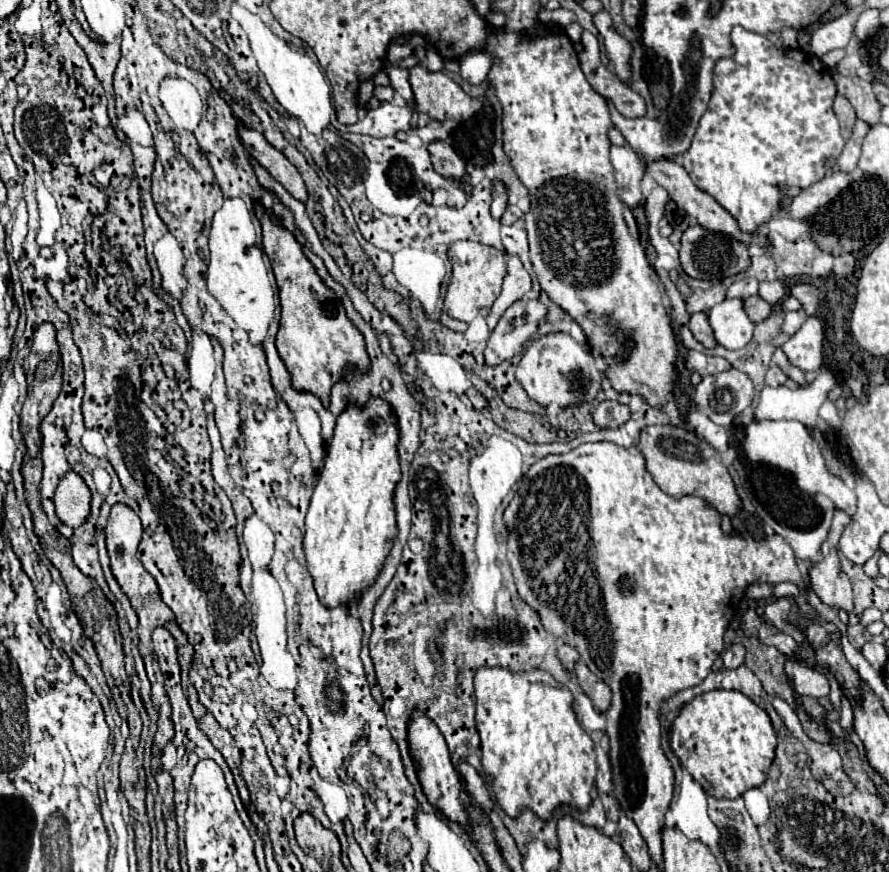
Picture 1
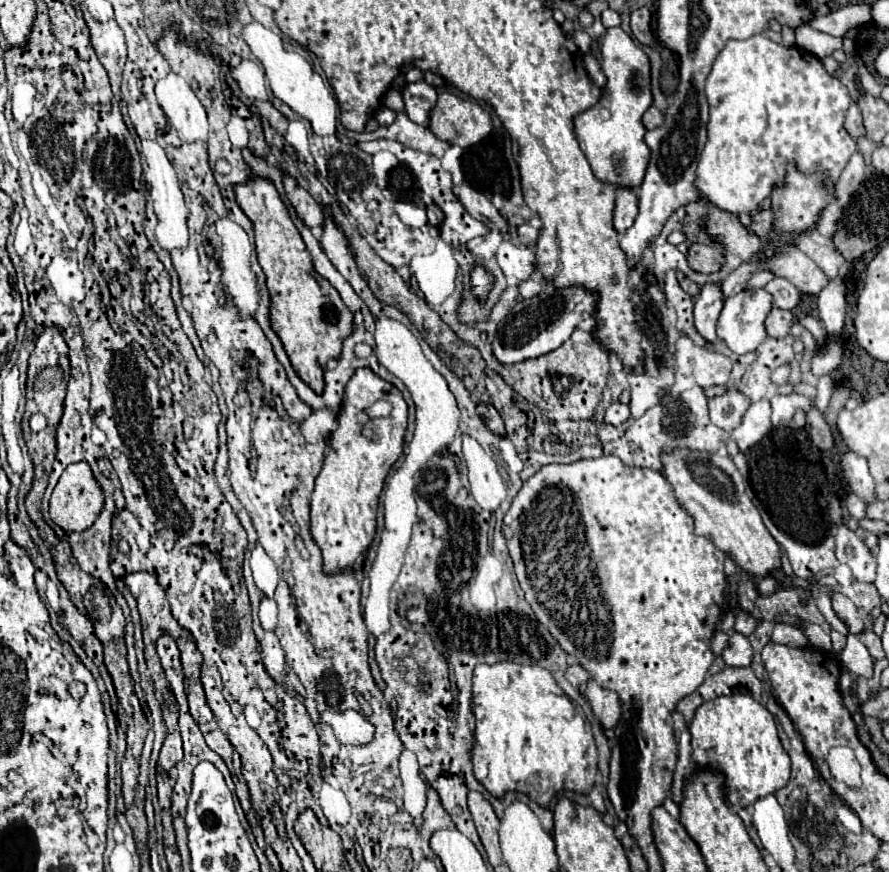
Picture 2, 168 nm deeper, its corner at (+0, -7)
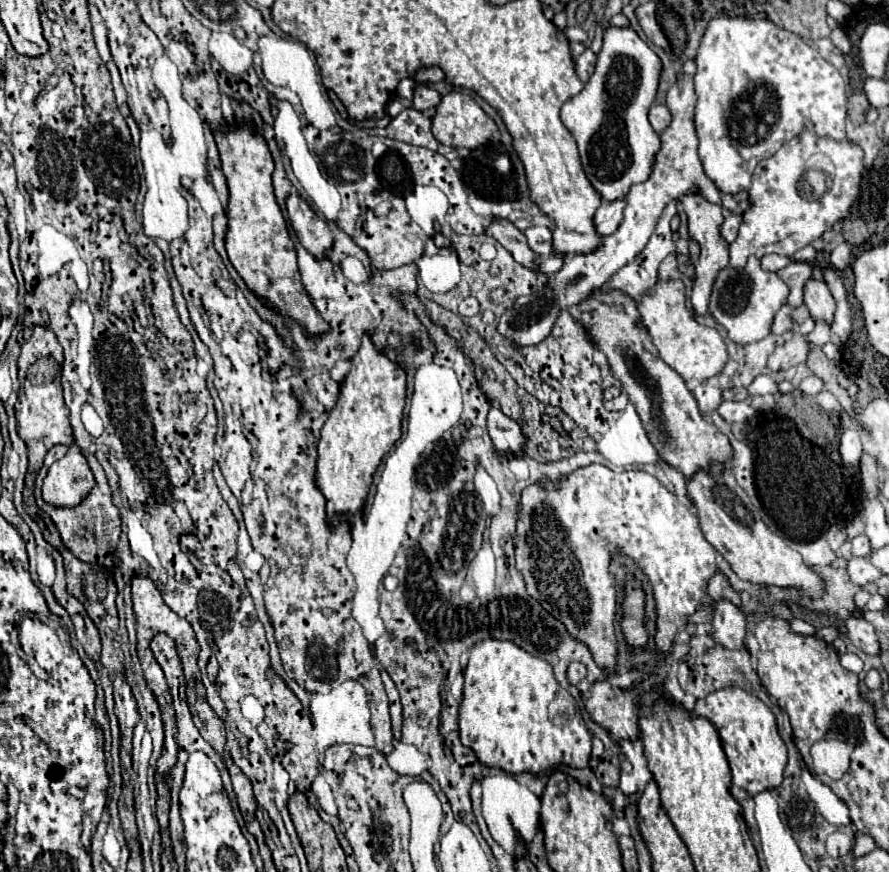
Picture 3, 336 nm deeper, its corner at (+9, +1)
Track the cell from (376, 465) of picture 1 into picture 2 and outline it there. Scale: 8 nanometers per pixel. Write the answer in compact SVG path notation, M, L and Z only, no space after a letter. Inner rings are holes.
M358 369L352 375L344 391L338 429L330 437L324 467L316 479L310 501L310 535L322 553L322 569L326 575L352 569L356 559L370 549L376 535L376 511L386 475L404 449L406 417L406 401L394 385L382 381L370 369ZM380 399L392 405L390 415L370 417L368 409ZM374 433L380 437L378 443L372 443Z

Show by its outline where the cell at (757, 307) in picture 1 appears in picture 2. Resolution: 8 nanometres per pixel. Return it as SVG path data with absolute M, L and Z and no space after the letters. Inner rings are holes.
M772 309L766 317L766 331L770 337L786 337L790 333L790 325L792 325L792 313L790 311L782 311L782 309Z

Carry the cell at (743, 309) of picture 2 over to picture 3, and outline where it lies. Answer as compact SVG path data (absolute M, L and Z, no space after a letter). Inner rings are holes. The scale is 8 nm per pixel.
M749 257L747 265L743 269L725 267L719 271L713 291L711 291L711 303L709 313L717 319L719 325L723 325L735 343L755 343L769 335L771 323L775 313L787 303L789 287L783 283L783 279L777 273L763 271L757 257Z

